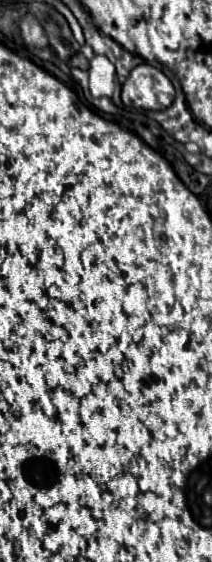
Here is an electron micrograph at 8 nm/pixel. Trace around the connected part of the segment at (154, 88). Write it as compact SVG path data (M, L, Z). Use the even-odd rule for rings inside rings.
M142 63L124 81L122 101L138 109L166 109L174 101L174 85L158 67Z

